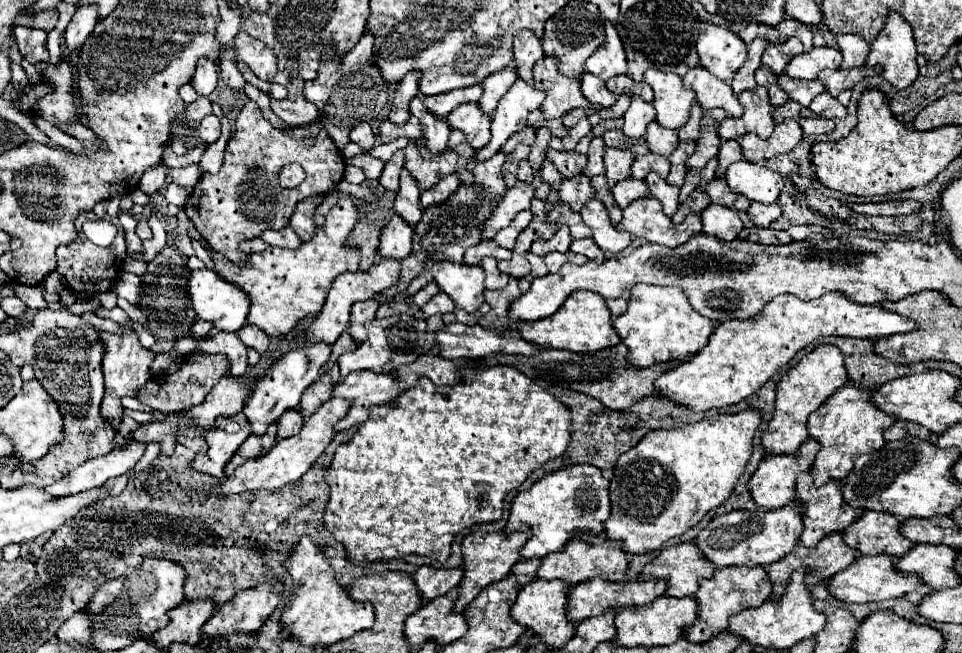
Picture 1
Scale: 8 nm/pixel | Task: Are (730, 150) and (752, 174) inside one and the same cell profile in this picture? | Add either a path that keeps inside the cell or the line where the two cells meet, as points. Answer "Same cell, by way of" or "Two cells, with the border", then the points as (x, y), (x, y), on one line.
Two cells, with the border (724, 178), (727, 169), (733, 163), (744, 160)

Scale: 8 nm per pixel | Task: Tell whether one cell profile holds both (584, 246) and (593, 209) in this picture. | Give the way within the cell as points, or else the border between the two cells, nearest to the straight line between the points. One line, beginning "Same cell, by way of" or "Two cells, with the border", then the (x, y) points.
Two cells, with the border (592, 238), (593, 241), (595, 241), (595, 243), (604, 252), (606, 252), (608, 256)

